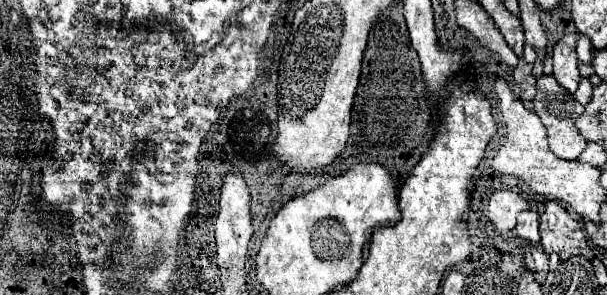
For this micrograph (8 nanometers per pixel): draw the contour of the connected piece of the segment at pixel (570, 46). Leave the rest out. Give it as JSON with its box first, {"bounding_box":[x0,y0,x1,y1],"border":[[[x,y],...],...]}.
{"bounding_box":[552,35,580,93],"border":[[[566,35],[552,47],[552,59],[554,59],[554,77],[558,83],[574,93],[580,83],[580,71],[578,71],[578,57],[576,57],[576,37]]]}

